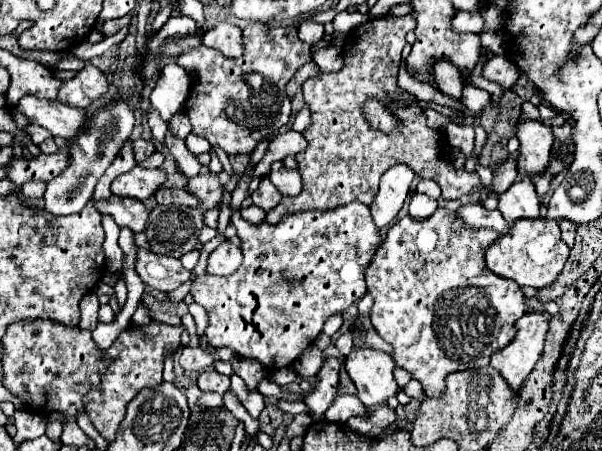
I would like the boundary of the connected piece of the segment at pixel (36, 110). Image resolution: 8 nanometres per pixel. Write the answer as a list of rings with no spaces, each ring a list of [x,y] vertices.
[[[24,96],[20,100],[20,114],[46,128],[52,136],[64,140],[74,138],[86,122],[86,110],[82,108],[72,108],[58,100],[42,100],[32,96]]]

